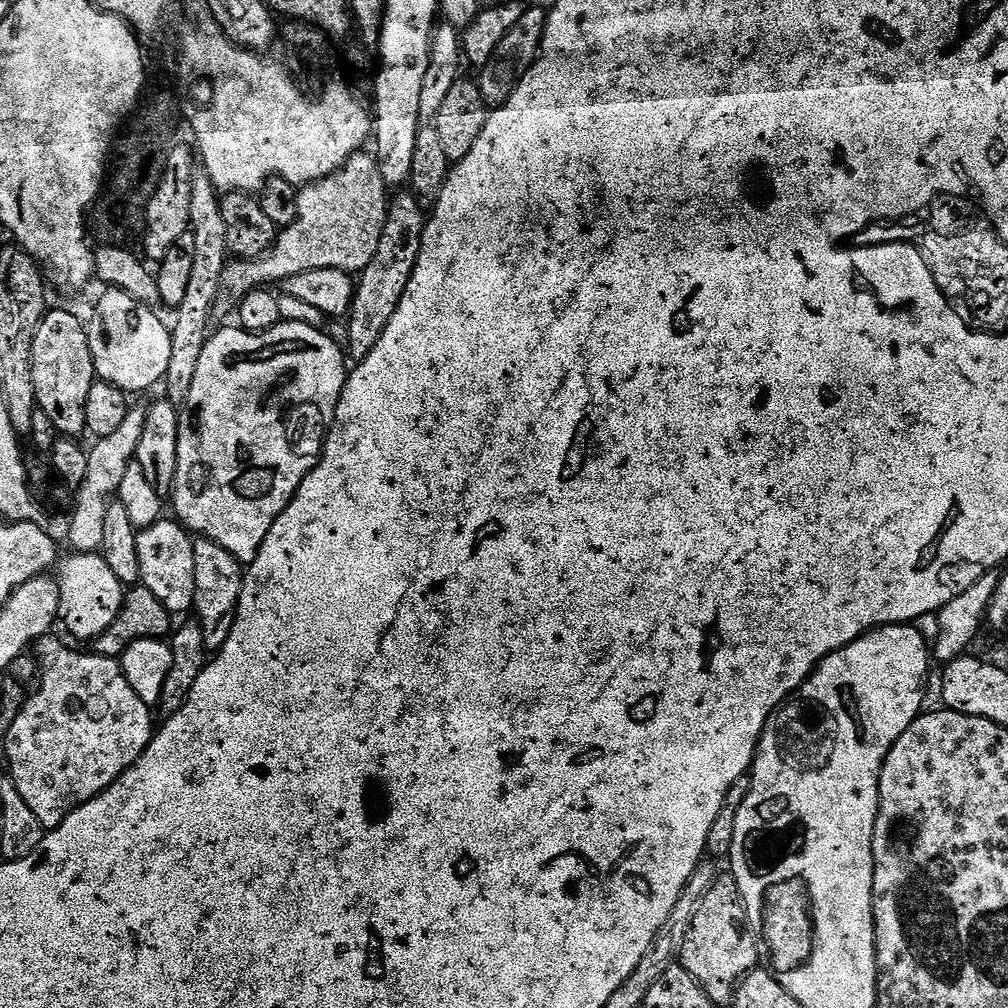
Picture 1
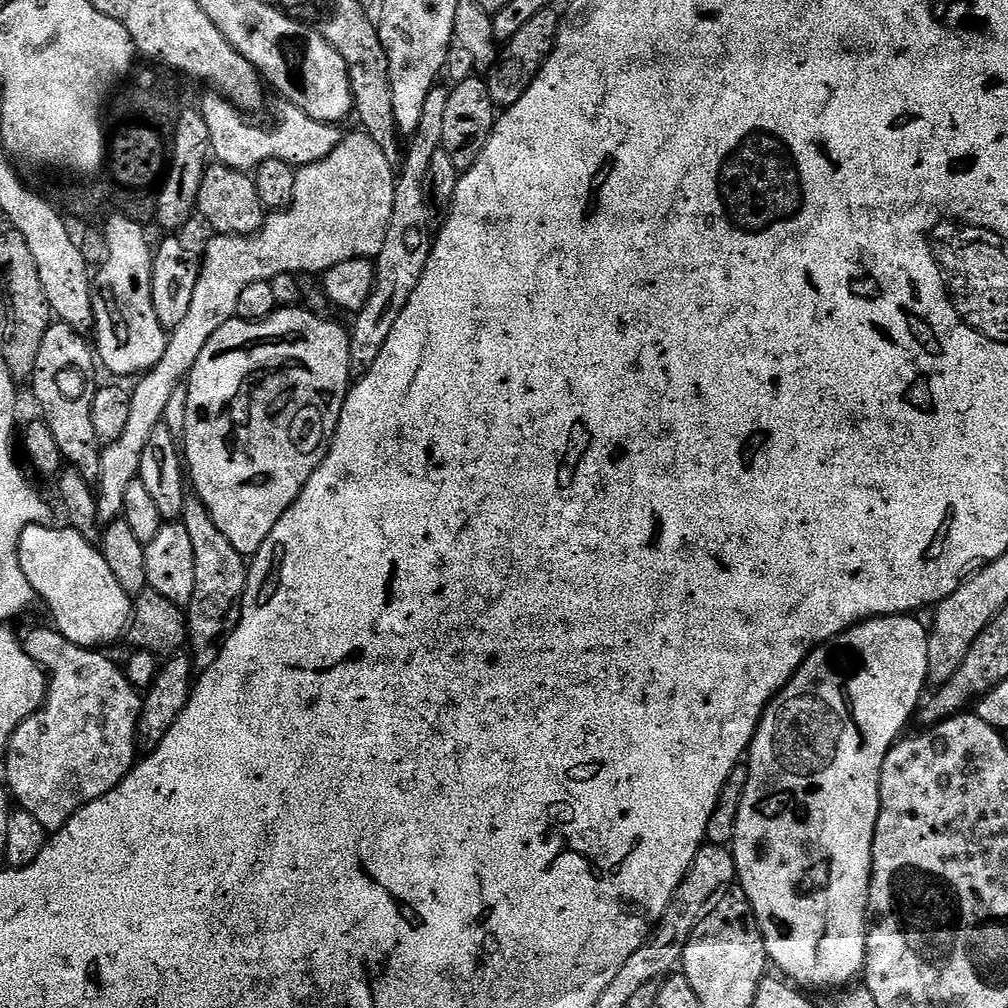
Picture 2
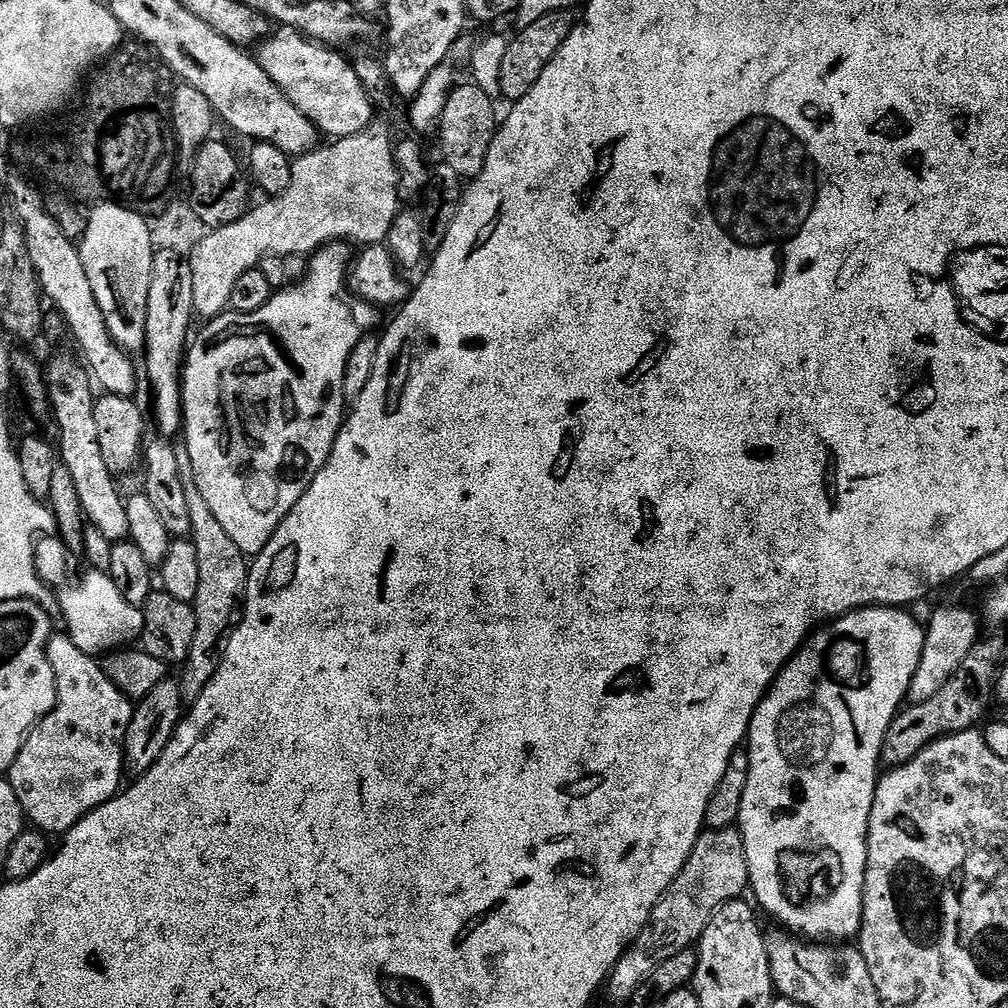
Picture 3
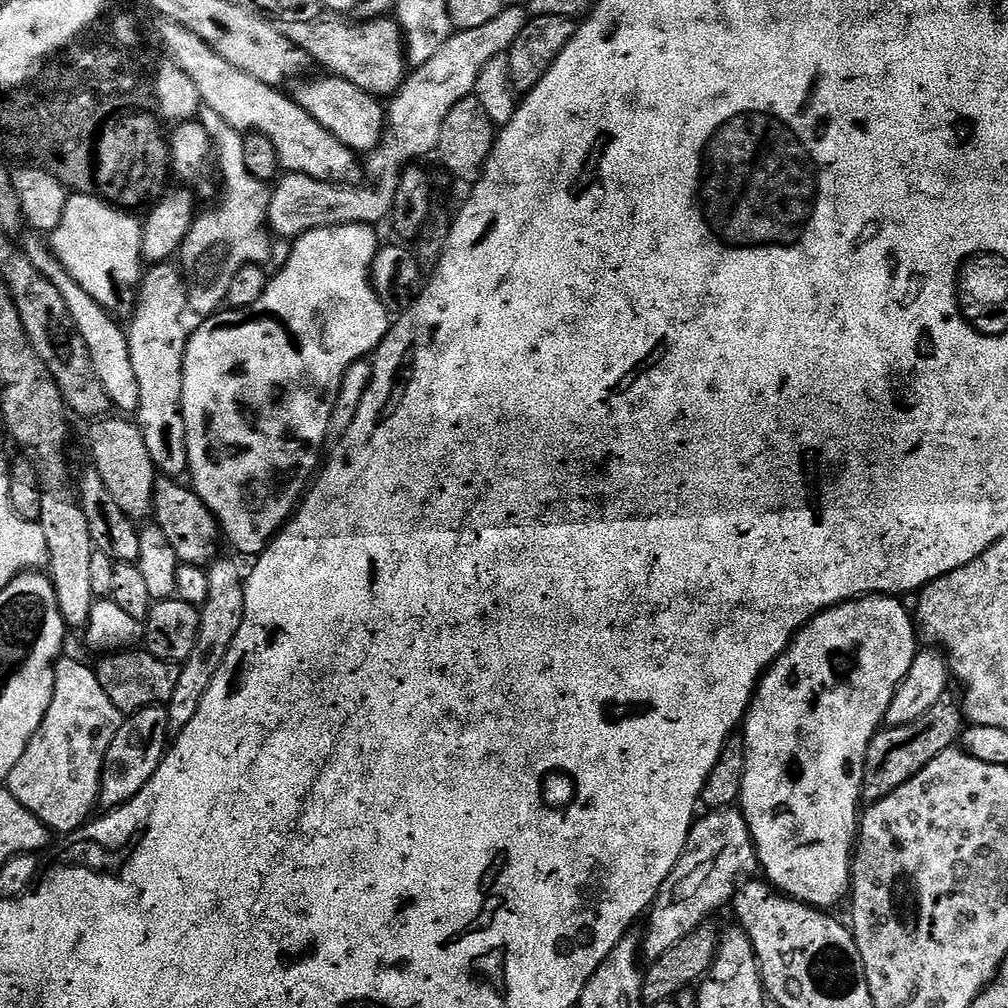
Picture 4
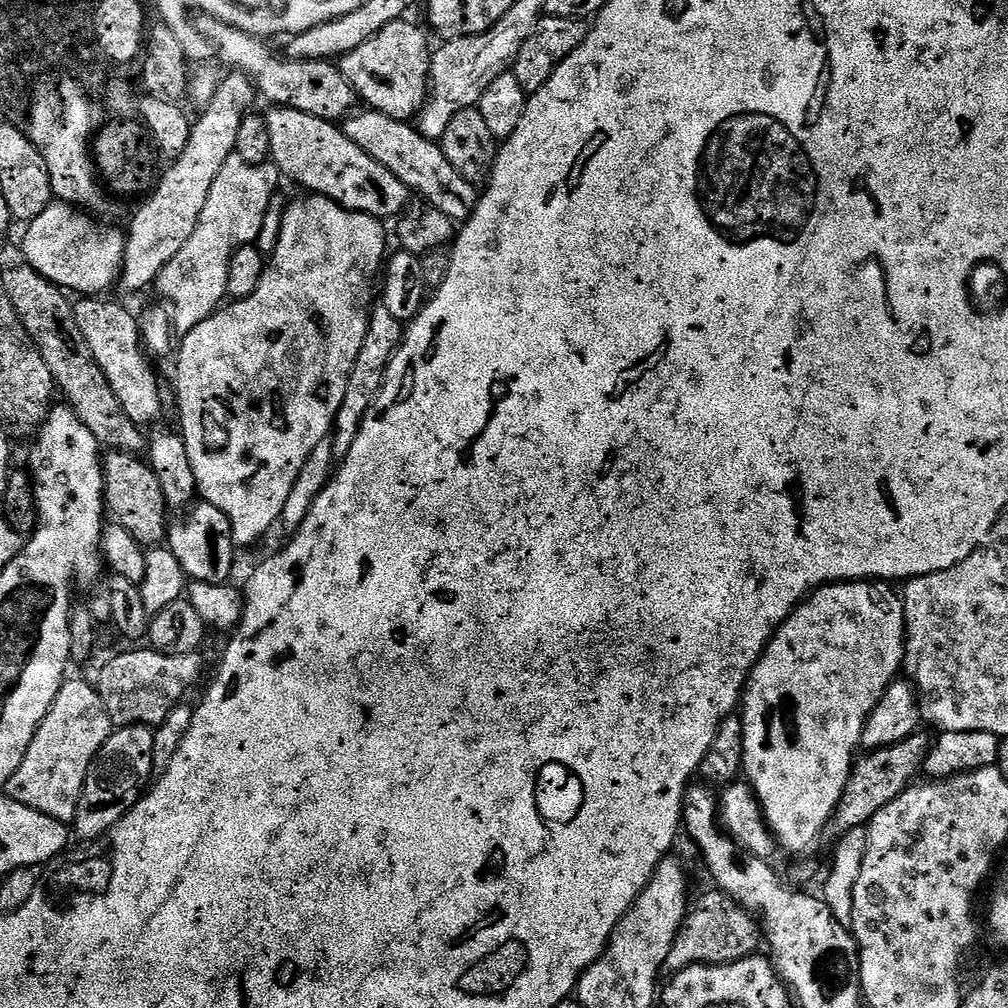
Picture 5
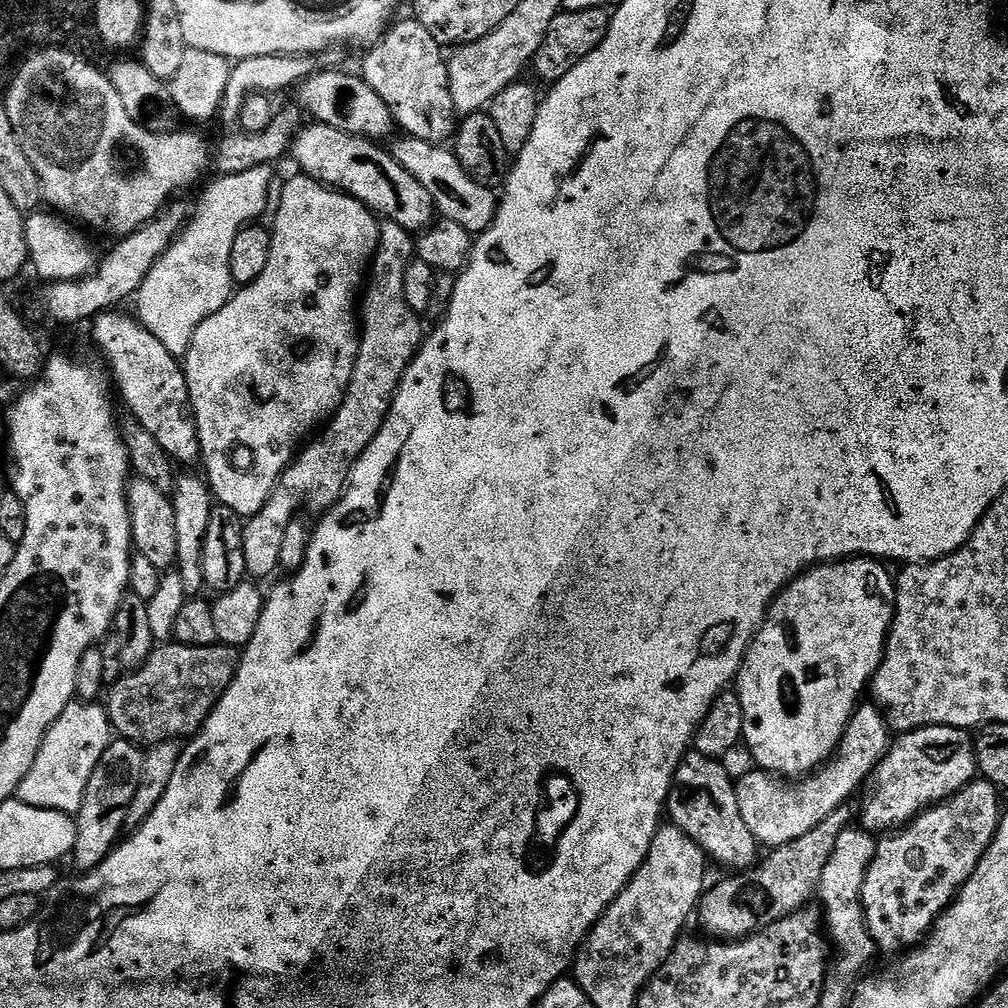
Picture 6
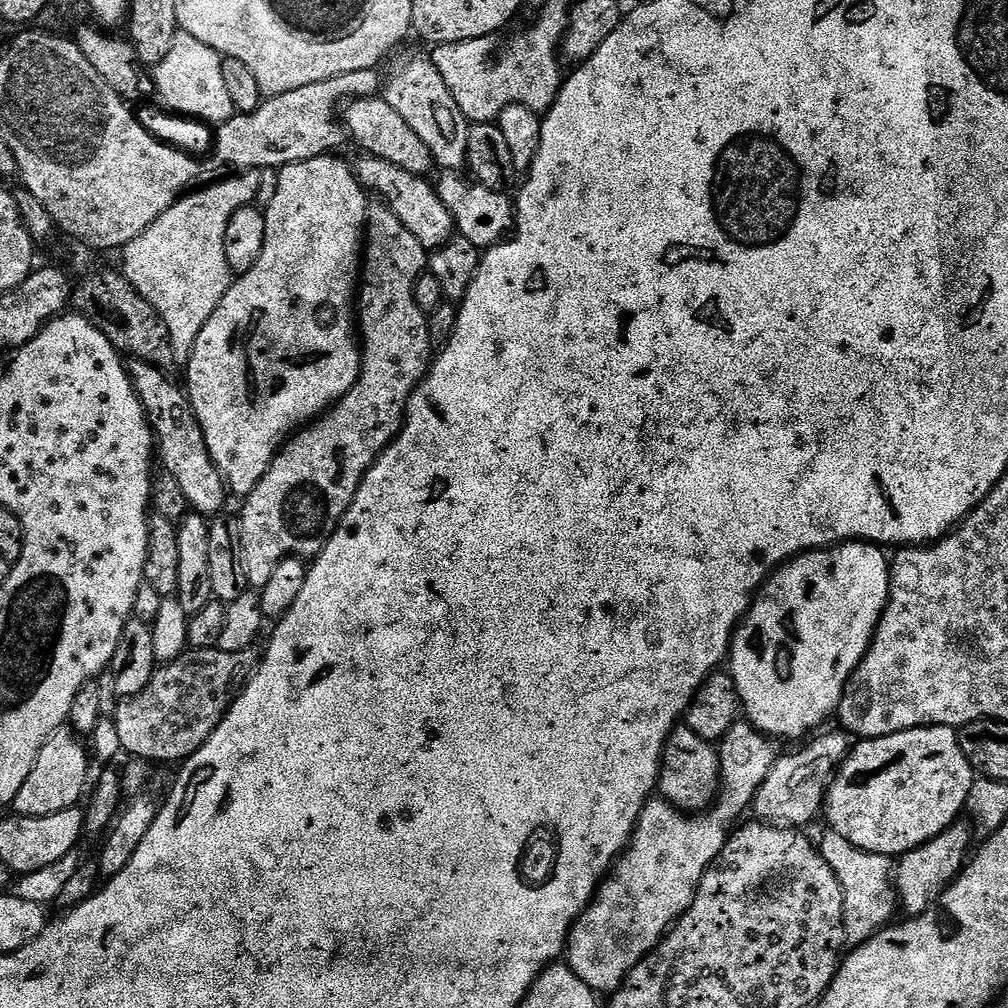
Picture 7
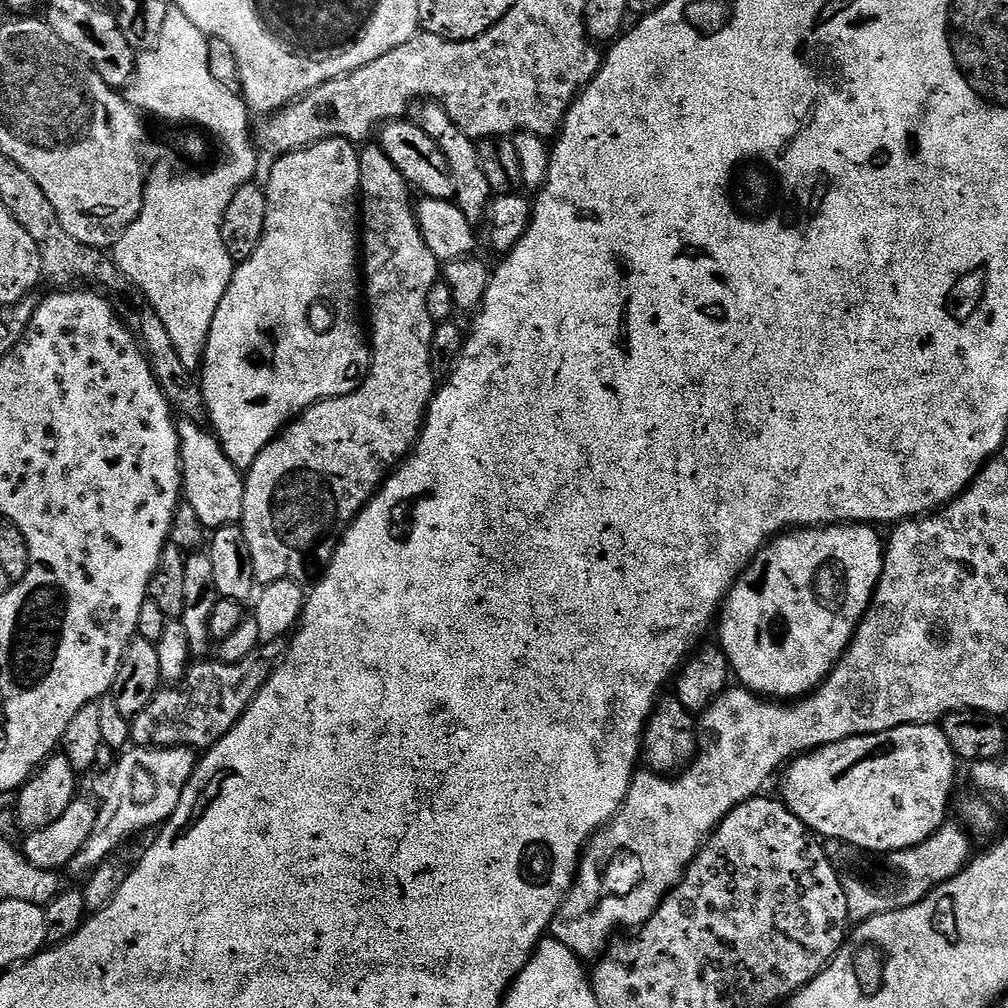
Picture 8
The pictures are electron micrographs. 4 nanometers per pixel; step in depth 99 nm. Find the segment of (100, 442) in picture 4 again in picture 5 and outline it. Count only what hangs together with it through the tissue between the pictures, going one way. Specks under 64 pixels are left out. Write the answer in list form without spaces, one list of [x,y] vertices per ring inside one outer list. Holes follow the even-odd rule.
[[[112,450],[103,457],[104,503],[111,519],[126,526],[141,546],[160,546],[165,543],[170,527],[170,509],[158,486],[154,470],[139,455]]]

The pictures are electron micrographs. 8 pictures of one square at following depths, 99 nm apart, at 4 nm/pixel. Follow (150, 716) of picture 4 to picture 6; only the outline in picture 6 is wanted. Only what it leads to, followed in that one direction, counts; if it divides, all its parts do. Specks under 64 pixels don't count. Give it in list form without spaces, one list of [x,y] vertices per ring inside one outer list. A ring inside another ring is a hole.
[[[113,739],[108,749],[98,758],[90,782],[86,782],[86,794],[82,794],[82,806],[74,813],[76,822],[76,846],[74,861],[87,874],[100,865],[112,851],[120,834],[120,826],[126,822],[126,809],[140,785],[144,767],[144,752],[141,745],[131,740]]]

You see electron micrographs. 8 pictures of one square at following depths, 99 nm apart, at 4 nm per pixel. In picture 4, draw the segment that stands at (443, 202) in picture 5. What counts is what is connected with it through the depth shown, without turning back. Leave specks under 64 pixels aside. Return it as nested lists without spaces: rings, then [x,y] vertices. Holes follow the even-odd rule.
[[[324,74],[321,77],[321,80],[305,79],[300,82],[305,84],[295,85],[297,88],[296,92],[294,91],[294,99],[297,106],[309,112],[322,127],[330,134],[334,134],[334,138],[338,138],[338,142],[342,142],[353,152],[357,154],[375,152],[386,131],[385,105],[377,97],[346,82],[341,76]]]

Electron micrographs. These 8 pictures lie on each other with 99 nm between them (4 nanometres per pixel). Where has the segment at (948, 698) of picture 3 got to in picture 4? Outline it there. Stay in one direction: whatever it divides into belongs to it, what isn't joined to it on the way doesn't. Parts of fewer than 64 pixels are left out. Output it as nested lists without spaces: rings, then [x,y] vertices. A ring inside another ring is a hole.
[[[945,698],[938,702],[938,706],[930,706],[922,718],[914,722],[906,722],[906,726],[885,727],[877,731],[872,737],[870,746],[866,750],[864,763],[864,791],[863,799],[875,802],[886,798],[898,786],[902,786],[914,774],[918,774],[942,750],[953,747],[961,739],[966,727],[966,717],[959,703],[951,704],[951,699]]]

